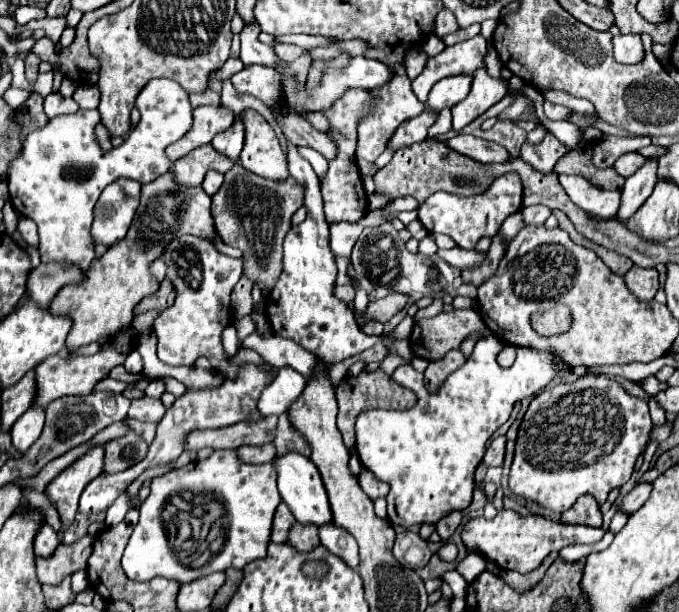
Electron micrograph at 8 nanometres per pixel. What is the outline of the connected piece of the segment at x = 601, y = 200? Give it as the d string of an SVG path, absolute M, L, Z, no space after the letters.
M560 176L560 184L576 206L600 218L612 218L620 204L620 190L604 190L582 176Z

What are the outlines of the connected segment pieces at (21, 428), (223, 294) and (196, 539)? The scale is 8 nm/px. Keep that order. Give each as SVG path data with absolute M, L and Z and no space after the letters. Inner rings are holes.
M30 408L26 410L12 426L10 436L12 436L12 446L16 452L24 454L40 436L44 426L44 410Z
M192 234L172 238L172 244L162 252L162 260L168 266L166 278L174 284L176 298L168 308L160 310L152 326L158 336L158 358L170 366L192 366L198 356L206 356L214 370L234 378L238 366L226 364L228 354L222 348L220 334L232 320L228 316L230 292L242 276L242 260L220 254L210 240Z
M214 450L206 460L194 460L188 466L152 480L150 494L138 508L140 520L124 550L122 568L126 576L136 582L164 576L180 584L226 568L244 568L248 562L266 554L272 516L278 504L276 472L270 464L252 466L240 462L234 450ZM172 510L180 514L176 520L172 520Z

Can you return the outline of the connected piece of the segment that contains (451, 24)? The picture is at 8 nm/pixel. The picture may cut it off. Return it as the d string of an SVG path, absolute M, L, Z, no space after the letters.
M450 10L438 12L438 16L436 16L436 34L442 38L442 36L452 34L452 32L456 32L456 30L458 30L458 24L456 24L454 14L452 14Z

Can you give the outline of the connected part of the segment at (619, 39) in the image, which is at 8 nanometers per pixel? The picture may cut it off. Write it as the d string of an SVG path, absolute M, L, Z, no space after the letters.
M618 34L612 40L614 46L614 58L620 64L636 64L644 58L644 50L642 50L642 42L638 34Z

